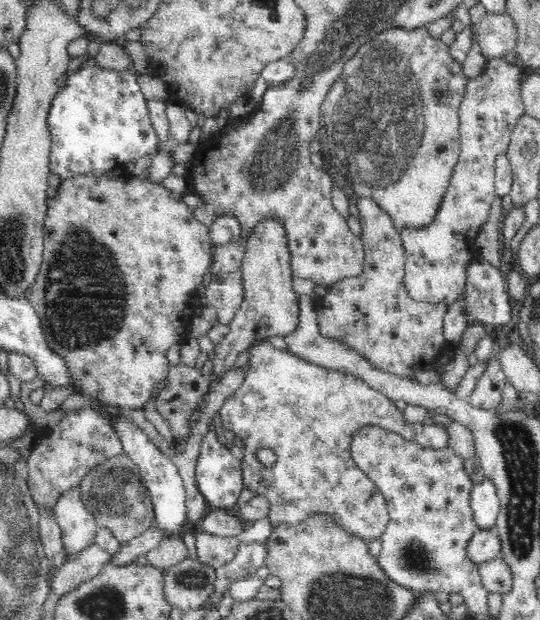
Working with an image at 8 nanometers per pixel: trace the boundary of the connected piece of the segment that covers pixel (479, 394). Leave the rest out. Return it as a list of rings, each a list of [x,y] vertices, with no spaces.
[[[496,360],[488,364],[488,369],[479,379],[475,389],[470,393],[468,398],[470,404],[483,411],[492,411],[501,400],[501,394],[505,387],[503,374],[499,372]]]

